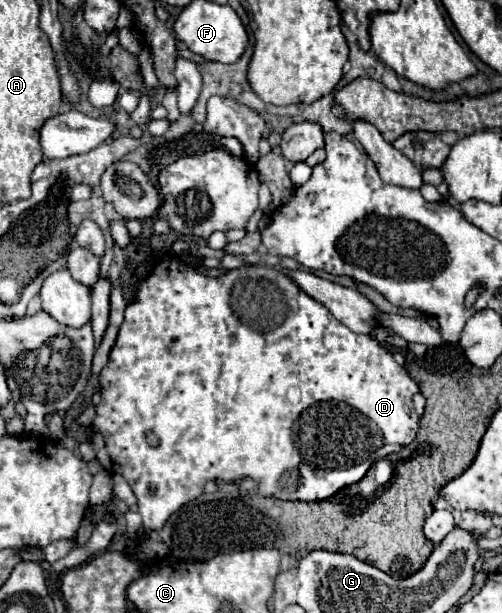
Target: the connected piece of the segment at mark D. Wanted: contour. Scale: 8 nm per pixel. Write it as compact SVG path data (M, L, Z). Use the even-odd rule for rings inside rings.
M176 256L164 258L154 272L138 286L136 300L126 308L124 322L120 326L116 344L110 352L108 364L100 372L102 402L96 406L94 436L92 444L98 454L98 462L108 470L122 474L132 486L138 498L138 512L142 516L144 528L158 530L164 526L170 514L180 506L194 500L198 490L204 488L208 480L234 482L236 478L252 478L256 482L256 494L264 498L278 500L300 500L300 502L320 502L334 496L338 490L360 482L372 468L376 458L386 458L408 446L418 434L418 416L414 412L412 398L420 392L412 376L394 360L394 356L378 344L372 336L354 334L350 328L340 324L326 306L308 296L300 286L282 270L268 266L242 266L230 270L218 278L208 278L196 270L180 264ZM292 426L300 426L300 450L292 440ZM146 432L154 432L160 438L158 448L150 448L146 442Z

